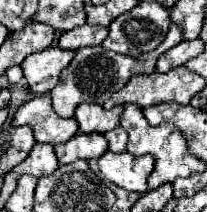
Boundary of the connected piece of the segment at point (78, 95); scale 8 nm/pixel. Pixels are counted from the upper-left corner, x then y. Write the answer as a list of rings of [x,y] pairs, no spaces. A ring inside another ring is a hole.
[[[171,25],[165,41],[161,43],[161,47],[157,47],[155,51],[149,51],[147,55],[141,55],[139,59],[133,57],[125,57],[113,51],[105,51],[101,45],[97,47],[83,47],[77,51],[77,55],[73,57],[73,61],[69,63],[69,67],[65,67],[65,71],[61,71],[59,83],[51,89],[51,103],[53,103],[53,111],[61,117],[73,117],[77,105],[81,103],[99,103],[103,105],[107,101],[107,97],[121,89],[133,75],[151,75],[155,73],[155,61],[159,55],[163,55],[167,49],[171,49],[173,45],[177,45],[181,41],[181,29],[177,25]]]

